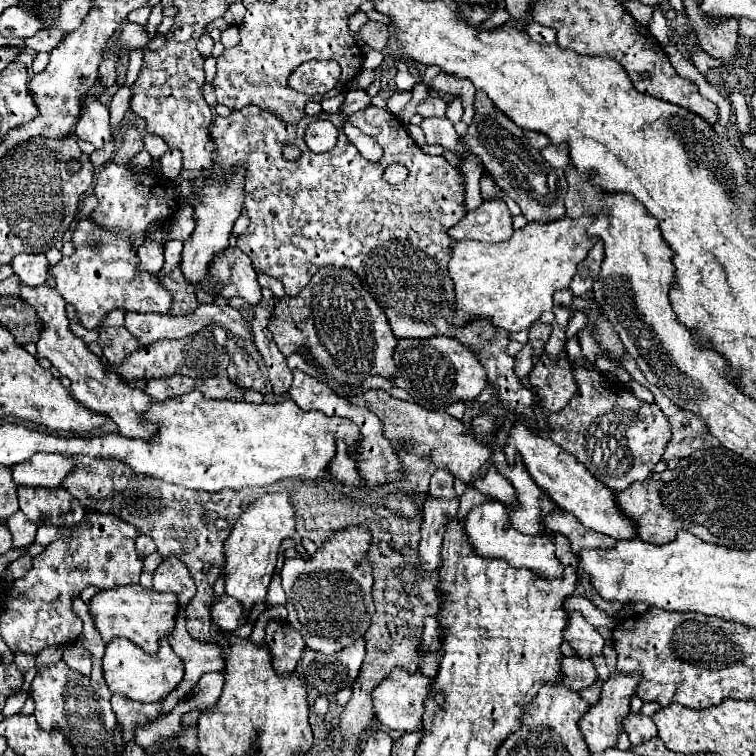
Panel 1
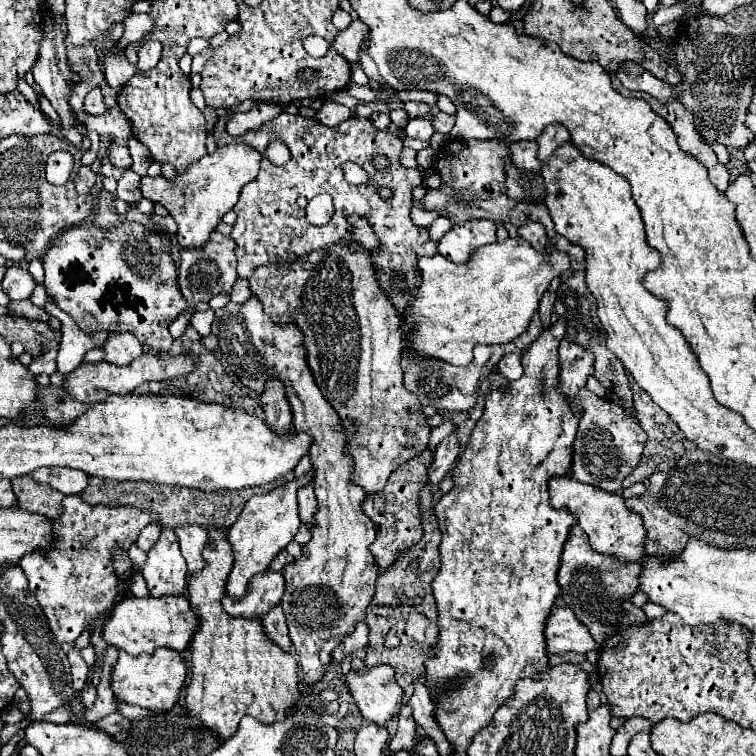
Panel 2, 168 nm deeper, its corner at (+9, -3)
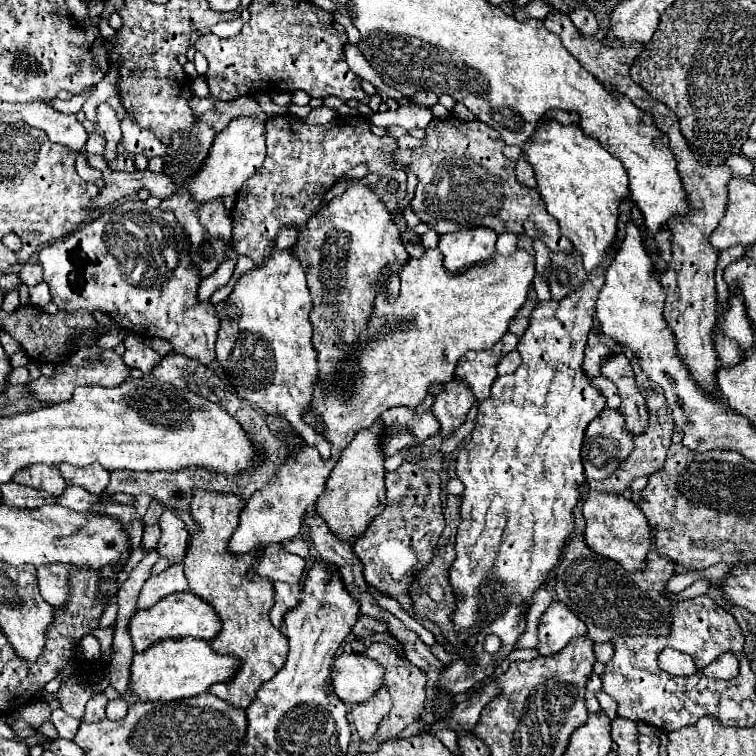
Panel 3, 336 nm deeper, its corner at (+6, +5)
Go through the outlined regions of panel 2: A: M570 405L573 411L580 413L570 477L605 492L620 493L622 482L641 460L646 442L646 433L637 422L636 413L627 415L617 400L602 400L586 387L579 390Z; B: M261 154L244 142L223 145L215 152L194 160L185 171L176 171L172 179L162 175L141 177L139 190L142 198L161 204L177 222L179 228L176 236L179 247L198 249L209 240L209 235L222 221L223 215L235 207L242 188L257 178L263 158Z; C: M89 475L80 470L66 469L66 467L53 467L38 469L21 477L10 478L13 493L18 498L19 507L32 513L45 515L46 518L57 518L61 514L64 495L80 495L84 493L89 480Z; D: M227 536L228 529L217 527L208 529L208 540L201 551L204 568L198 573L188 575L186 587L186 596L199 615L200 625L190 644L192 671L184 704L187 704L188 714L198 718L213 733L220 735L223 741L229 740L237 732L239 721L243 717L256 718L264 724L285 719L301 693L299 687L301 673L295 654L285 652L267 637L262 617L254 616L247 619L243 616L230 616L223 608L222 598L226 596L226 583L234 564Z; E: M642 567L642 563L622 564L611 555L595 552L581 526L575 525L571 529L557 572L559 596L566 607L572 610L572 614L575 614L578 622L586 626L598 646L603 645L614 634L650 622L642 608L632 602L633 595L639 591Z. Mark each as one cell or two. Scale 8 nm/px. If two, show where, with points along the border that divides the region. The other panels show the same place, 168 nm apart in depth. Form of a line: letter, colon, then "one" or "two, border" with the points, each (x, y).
A: one
B: one
C: two, border (28, 475), (36, 481), (47, 484), (64, 494)
D: one
E: one

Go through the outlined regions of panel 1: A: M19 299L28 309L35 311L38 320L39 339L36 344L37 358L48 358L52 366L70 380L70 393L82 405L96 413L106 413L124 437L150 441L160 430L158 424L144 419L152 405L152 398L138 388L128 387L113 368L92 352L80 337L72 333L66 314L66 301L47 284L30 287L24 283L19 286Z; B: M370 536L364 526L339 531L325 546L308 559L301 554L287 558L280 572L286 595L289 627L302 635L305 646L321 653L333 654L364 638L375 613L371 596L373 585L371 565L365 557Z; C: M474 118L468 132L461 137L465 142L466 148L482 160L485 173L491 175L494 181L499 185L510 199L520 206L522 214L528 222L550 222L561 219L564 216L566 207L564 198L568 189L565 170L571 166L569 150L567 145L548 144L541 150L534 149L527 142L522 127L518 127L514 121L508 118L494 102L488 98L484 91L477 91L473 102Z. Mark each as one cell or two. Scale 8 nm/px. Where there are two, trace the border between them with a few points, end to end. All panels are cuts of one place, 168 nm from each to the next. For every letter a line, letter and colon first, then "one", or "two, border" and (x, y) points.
A: one
B: one
C: two, border (540, 150), (539, 153), (552, 166), (564, 170)

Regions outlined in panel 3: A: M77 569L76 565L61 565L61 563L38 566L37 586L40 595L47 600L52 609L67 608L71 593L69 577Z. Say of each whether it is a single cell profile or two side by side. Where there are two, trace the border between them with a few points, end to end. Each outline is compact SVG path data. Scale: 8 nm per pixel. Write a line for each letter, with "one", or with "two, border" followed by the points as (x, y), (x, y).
A: one

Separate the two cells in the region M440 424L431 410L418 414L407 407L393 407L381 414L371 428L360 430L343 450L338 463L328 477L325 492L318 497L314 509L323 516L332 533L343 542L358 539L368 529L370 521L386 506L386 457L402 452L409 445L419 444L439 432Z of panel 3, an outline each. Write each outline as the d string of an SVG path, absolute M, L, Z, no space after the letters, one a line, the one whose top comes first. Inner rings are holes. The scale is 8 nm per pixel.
M393 407L381 414L382 452L385 457L419 444L439 432L440 424L431 410L418 414L407 407Z
M381 418L371 428L360 430L343 450L338 463L328 477L325 492L318 497L314 509L323 516L332 533L343 542L358 539L368 529L370 521L386 506L385 453L382 452L383 428Z

